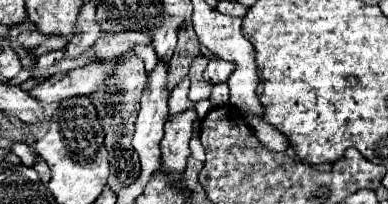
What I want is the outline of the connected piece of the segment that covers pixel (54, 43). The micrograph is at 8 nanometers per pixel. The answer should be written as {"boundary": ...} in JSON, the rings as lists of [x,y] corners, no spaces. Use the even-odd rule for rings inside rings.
{"boundary":[[[50,36],[46,42],[42,42],[42,44],[34,50],[34,54],[40,56],[40,54],[44,54],[44,52],[48,52],[48,50],[62,50],[64,46],[66,46],[66,40],[62,40],[62,36]]]}

